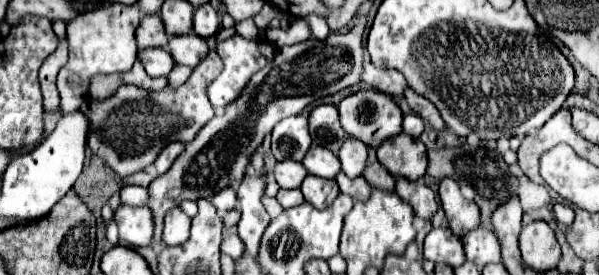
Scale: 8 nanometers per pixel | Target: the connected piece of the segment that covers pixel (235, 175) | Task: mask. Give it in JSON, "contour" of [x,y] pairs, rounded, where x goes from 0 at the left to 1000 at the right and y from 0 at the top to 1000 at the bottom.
{"contour":[[[594,84],[588,98],[588,113],[581,120],[551,120],[541,149],[531,149],[531,142],[514,142],[514,149],[504,149],[504,156],[494,156],[494,164],[474,164],[464,193],[461,193],[461,215],[454,229],[447,229],[441,251],[434,251],[414,302],[414,316],[404,331],[404,345],[384,382],[377,389],[377,411],[371,425],[357,425],[351,433],[327,491],[327,505],[321,505],[311,542],[294,571],[294,585],[287,593],[287,607],[274,629],[274,636],[264,636],[254,665],[250,665],[250,738],[247,753],[254,760],[257,775],[257,811],[260,811],[260,833],[257,833],[257,869],[254,869],[254,898],[264,913],[270,898],[270,811],[274,811],[274,782],[280,760],[294,753],[304,724],[351,724],[361,695],[367,695],[367,680],[381,680],[381,673],[394,673],[397,658],[404,658],[407,644],[407,622],[417,593],[417,564],[437,527],[441,513],[441,491],[454,476],[454,462],[471,440],[474,425],[484,425],[484,418],[494,418],[501,411],[511,382],[544,353],[544,345],[558,345],[578,316],[588,316],[588,309],[598,309],[604,287],[604,251],[608,251],[608,178],[604,178],[604,113],[608,113],[608,91],[604,84]]]}

